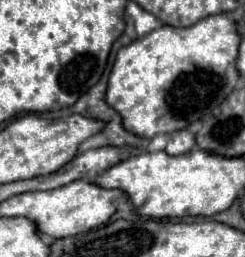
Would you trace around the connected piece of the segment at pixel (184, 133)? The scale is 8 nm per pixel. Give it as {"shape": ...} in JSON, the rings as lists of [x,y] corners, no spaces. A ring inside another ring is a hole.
{"shape":[[[180,130],[180,132],[176,132],[176,134],[170,136],[164,152],[172,154],[172,156],[180,156],[180,154],[186,154],[188,150],[192,150],[194,146],[196,146],[194,134],[188,132],[188,130]]]}

